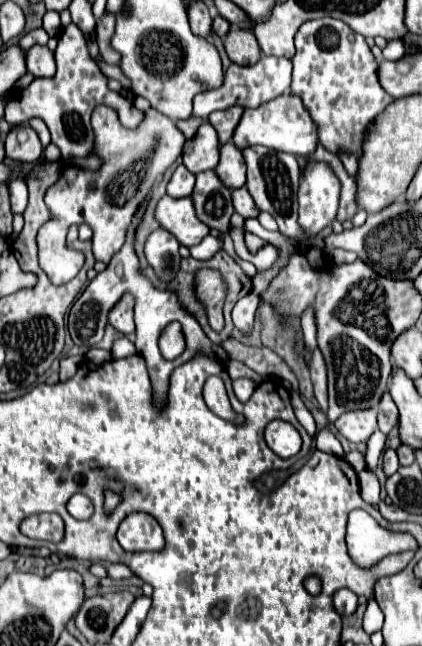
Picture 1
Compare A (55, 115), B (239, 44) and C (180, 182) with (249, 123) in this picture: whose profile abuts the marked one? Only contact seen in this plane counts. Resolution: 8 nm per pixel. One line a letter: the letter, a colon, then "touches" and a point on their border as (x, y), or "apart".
A: apart
B: apart
C: apart

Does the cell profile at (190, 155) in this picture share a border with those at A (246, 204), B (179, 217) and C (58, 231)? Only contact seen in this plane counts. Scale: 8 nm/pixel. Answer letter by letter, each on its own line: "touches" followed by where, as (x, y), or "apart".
A: apart
B: apart
C: touches (181, 147)

